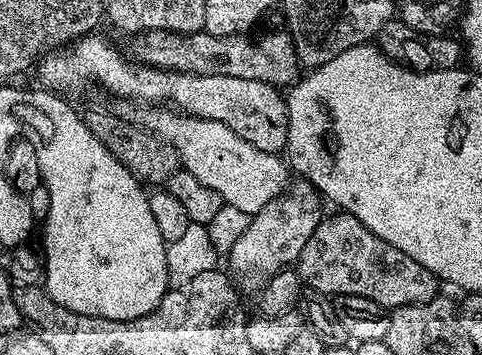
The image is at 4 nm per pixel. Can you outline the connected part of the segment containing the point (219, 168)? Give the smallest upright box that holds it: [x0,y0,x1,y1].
[145,109,289,216]

